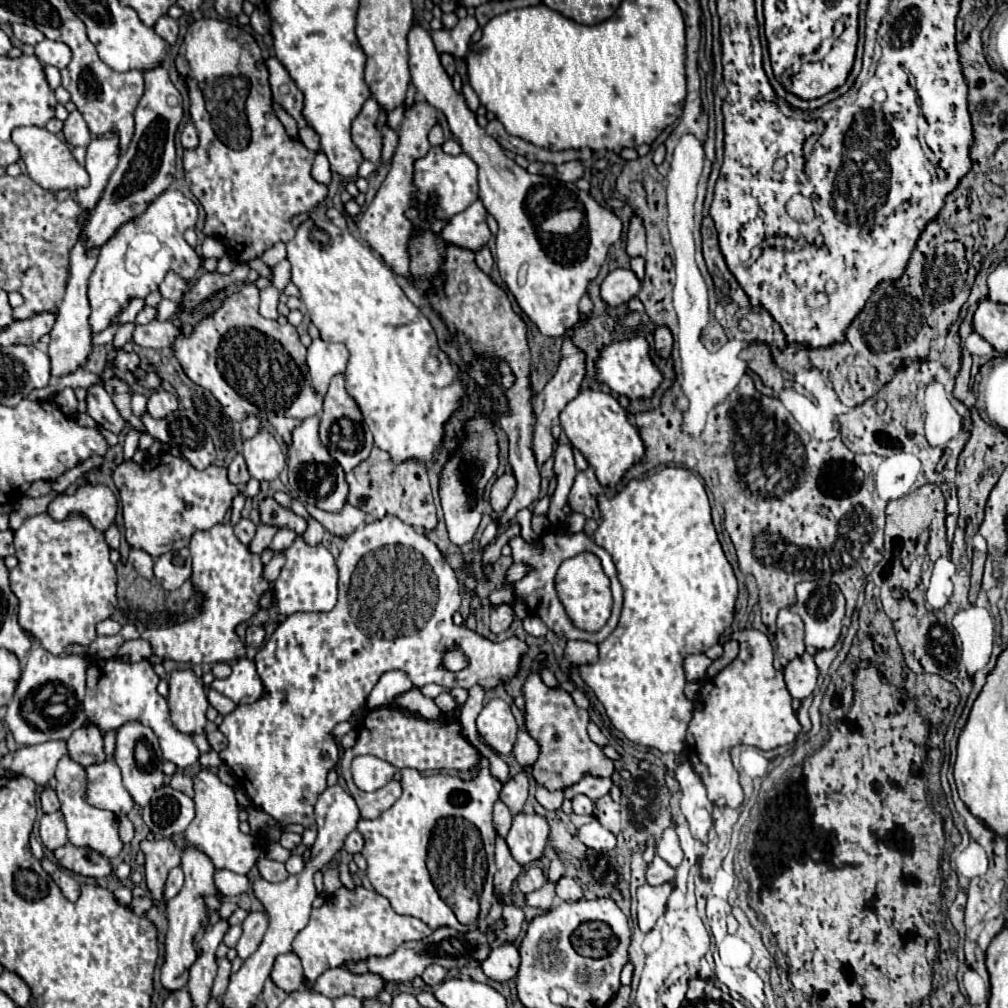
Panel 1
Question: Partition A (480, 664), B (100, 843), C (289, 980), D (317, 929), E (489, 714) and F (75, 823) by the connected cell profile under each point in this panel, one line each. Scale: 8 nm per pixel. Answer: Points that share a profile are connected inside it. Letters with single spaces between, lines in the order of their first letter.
A
B F
C
D
E

